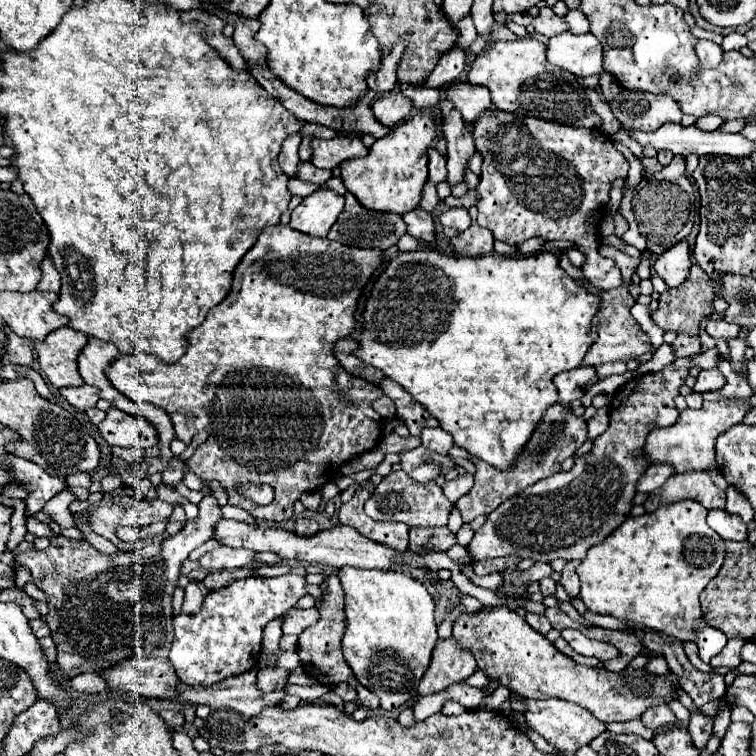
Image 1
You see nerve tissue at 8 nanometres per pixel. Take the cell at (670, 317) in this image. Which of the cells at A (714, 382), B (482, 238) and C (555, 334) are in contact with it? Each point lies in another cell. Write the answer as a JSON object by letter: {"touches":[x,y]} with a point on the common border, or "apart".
{"A":"apart","B":"apart","C":"apart"}

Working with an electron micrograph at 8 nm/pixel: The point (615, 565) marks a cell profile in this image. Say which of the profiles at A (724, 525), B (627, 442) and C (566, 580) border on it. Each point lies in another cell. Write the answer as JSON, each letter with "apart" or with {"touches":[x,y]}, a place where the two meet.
{"A":{"touches":[712,528]},"B":{"touches":[603,539]},"C":{"touches":[578,577]}}

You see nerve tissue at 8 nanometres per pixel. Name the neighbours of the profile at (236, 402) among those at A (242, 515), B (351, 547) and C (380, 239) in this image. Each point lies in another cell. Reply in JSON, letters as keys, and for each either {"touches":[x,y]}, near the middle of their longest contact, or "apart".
{"A":{"touches":[246,511]},"B":{"touches":[267,522]},"C":{"touches":[358,247]}}

